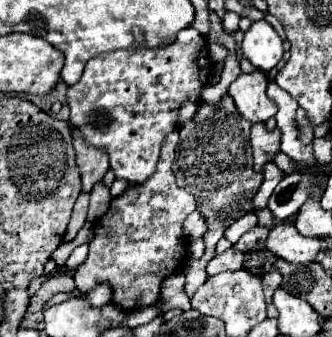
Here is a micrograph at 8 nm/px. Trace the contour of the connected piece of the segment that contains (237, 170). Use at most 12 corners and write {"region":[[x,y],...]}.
{"region":[[229,96],[179,130],[173,174],[207,220],[205,254],[185,292],[207,280],[223,232],[263,182],[249,128]]}

